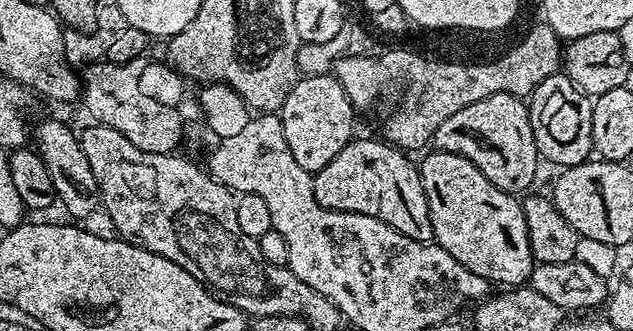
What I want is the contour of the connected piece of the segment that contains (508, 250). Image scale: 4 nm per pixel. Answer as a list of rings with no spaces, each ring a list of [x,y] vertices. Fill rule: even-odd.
[[[430,150],[420,160],[422,185],[428,198],[428,210],[432,218],[434,240],[460,266],[472,270],[472,274],[480,274],[480,278],[489,280],[491,285],[522,286],[529,281],[536,263],[532,254],[532,246],[528,242],[528,222],[524,222],[524,210],[517,195],[497,188],[468,158],[451,152]]]

